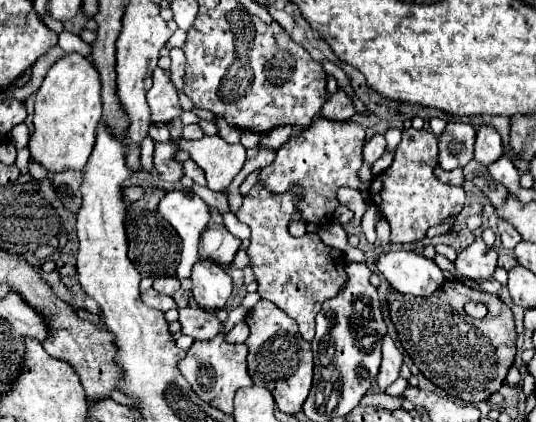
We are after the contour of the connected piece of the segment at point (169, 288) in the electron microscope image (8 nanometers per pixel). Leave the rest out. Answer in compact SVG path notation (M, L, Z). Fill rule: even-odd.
M161 277L153 281L153 289L161 295L175 295L175 291L179 289L179 279L177 277Z

